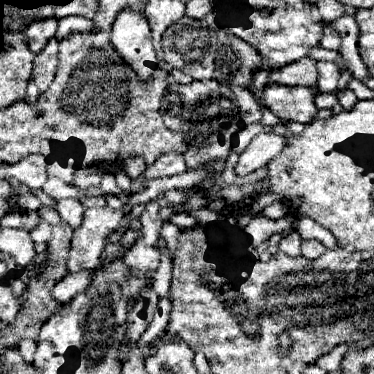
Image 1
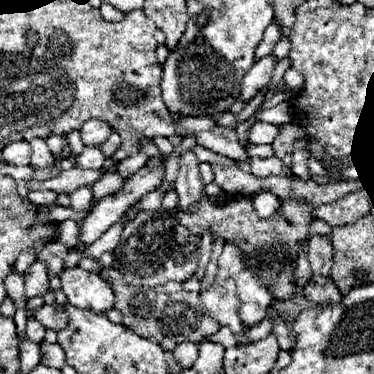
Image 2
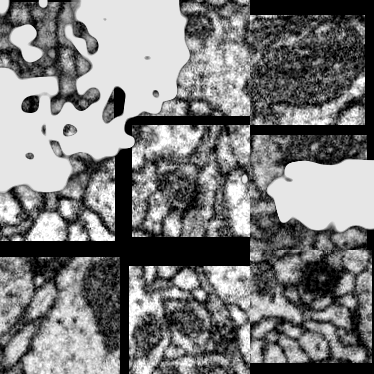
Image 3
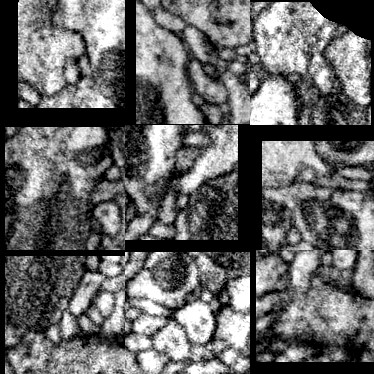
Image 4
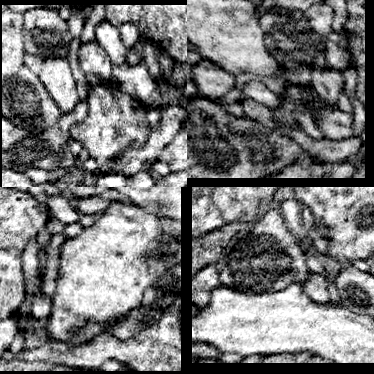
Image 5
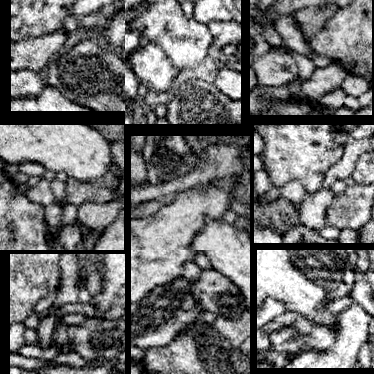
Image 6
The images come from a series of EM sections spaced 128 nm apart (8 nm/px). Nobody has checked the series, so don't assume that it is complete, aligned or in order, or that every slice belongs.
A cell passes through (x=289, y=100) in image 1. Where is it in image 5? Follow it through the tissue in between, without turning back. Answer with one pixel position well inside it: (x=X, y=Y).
(x=57, y=78)

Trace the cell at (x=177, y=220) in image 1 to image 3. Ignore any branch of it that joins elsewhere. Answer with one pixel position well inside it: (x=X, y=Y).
(x=260, y=296)

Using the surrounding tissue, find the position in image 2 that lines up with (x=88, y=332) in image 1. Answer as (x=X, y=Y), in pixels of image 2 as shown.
(x=224, y=18)

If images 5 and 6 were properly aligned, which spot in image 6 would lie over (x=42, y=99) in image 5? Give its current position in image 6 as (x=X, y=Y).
(x=211, y=99)

